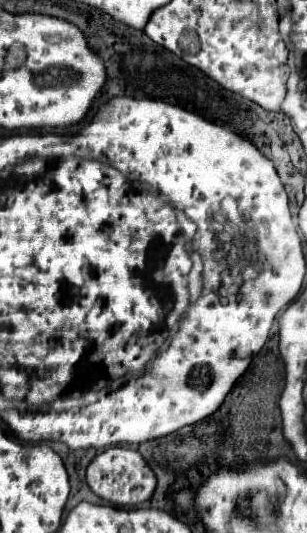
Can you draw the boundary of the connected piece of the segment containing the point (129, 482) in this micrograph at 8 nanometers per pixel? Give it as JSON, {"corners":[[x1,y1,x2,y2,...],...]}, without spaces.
{"corners":[[113,446,113,448,103,450,91,460,91,464,87,466,87,484,97,496,101,496,103,500,111,504,135,506,135,504,145,502,153,494,157,480,155,480,153,470,147,466,147,462,141,458,137,450]]}

